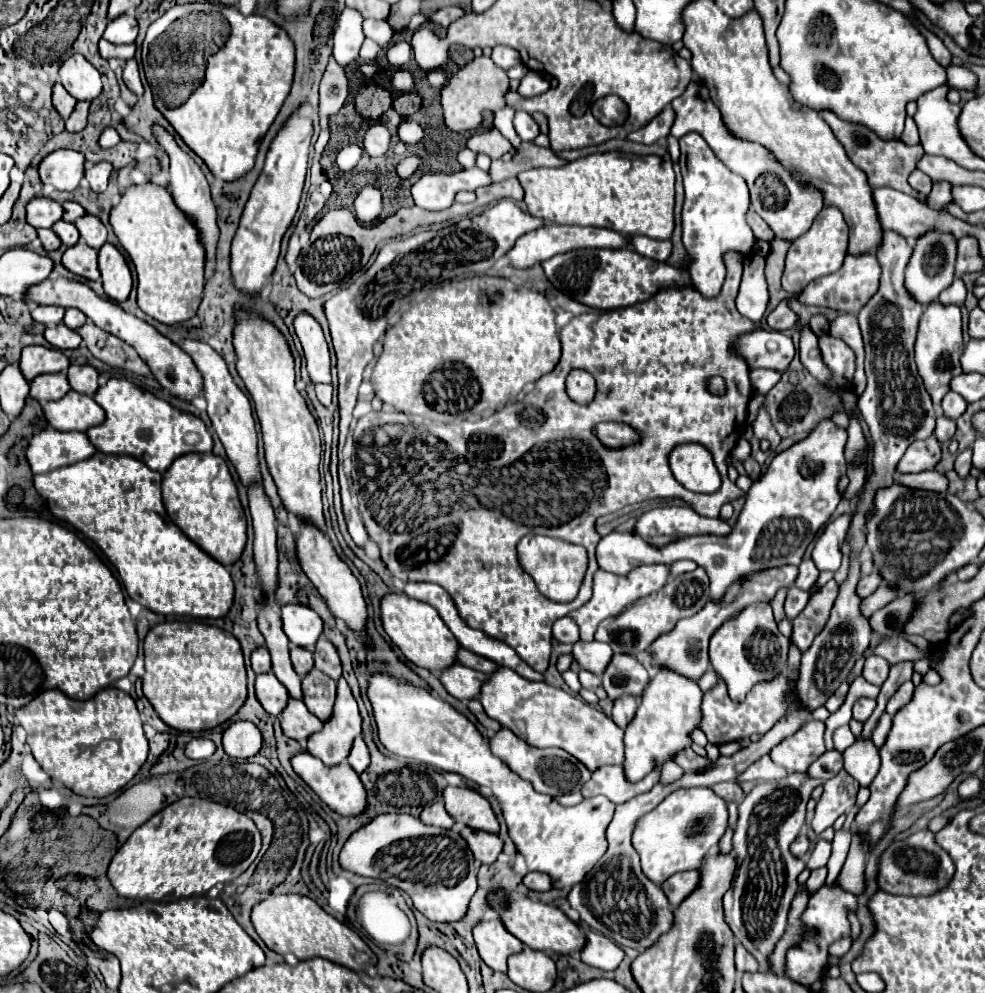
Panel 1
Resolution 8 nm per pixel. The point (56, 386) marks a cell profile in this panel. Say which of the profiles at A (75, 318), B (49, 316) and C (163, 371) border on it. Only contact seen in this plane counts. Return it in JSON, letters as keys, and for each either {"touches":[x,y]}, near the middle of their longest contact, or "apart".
{"A":"apart","B":"apart","C":"apart"}

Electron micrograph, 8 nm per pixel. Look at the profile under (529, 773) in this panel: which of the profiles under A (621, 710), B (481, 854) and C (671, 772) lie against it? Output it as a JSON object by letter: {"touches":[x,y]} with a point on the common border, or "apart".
{"A":"apart","B":"apart","C":"apart"}

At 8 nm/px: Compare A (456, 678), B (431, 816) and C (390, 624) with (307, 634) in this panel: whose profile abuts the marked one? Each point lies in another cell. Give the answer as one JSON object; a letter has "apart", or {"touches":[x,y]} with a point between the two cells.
{"A":"apart","B":"apart","C":"apart"}

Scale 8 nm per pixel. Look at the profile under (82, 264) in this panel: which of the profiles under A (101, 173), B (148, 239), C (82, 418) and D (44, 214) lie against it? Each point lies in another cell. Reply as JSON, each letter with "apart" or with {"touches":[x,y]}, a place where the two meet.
{"A":"apart","B":"apart","C":"apart","D":"apart"}

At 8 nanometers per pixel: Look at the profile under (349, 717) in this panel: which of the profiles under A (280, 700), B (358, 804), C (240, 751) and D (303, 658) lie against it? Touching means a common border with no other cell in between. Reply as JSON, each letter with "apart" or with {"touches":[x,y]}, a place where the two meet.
{"A":"apart","B":{"touches":[323,762]},"C":"apart","D":"apart"}

